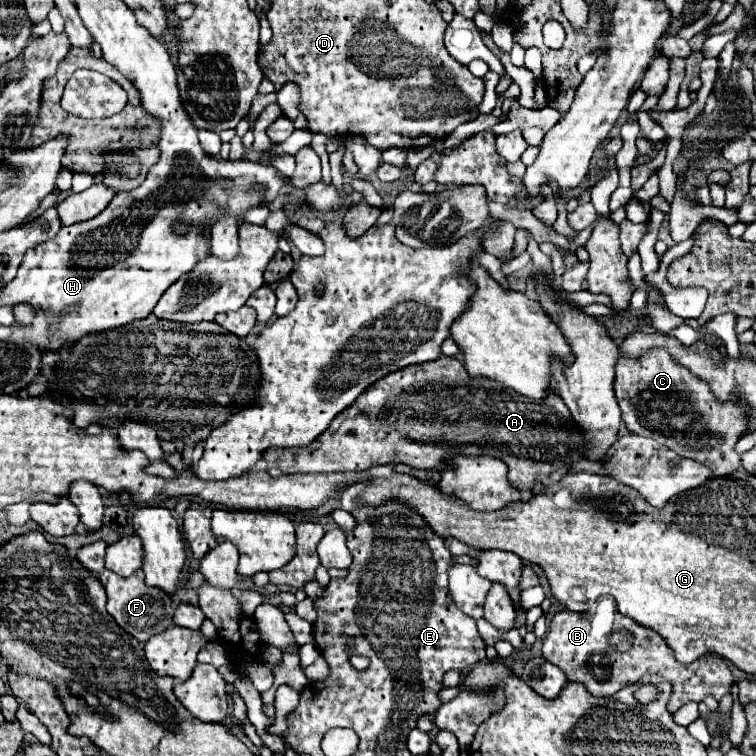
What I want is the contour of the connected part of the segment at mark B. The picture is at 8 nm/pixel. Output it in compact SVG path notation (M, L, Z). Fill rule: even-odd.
M599 598L592 608L592 612L559 610L553 614L543 640L543 658L561 668L569 680L583 682L593 696L615 696L615 692L635 684L645 674L657 674L669 680L669 712L677 712L687 702L701 702L705 696L721 700L725 694L733 694L733 676L721 656L701 656L693 664L679 664L675 652L671 652L657 632L619 613L612 598ZM621 630L631 634L631 648L611 648L611 636Z

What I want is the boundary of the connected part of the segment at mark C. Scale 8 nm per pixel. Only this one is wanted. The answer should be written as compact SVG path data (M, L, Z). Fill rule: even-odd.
M647 350L639 360L619 354L615 396L631 432L649 436L683 458L707 464L715 476L729 476L741 466L735 442L747 432L745 412L737 406L737 400L721 404L703 380L689 374L665 350Z

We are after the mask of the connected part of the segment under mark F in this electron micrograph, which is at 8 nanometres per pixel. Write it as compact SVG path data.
M143 570L135 572L129 578L121 578L117 574L111 574L107 584L107 612L117 620L117 624L135 636L139 642L147 642L151 636L163 632L167 626L173 626L173 616L167 620L165 614L173 614L173 600L167 592L161 588L151 588L143 580Z

